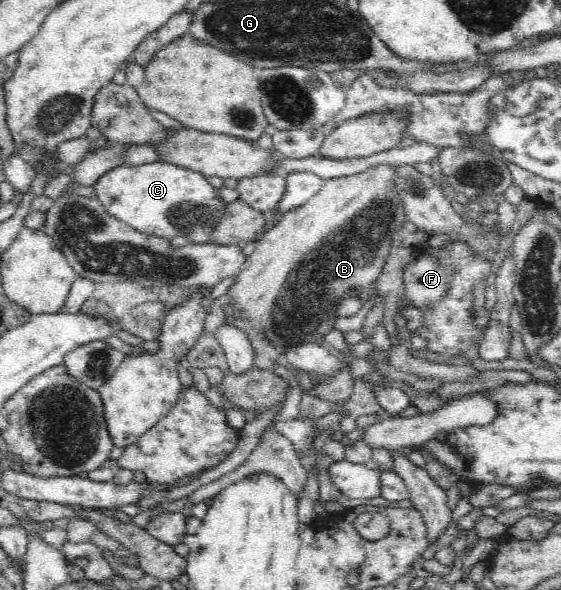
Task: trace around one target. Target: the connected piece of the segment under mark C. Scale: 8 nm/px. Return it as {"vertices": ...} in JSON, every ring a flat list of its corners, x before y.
{"vertices":[[164,162,115,166,94,184,104,208,138,232,168,241,191,236,193,244,216,244,214,232,228,216,228,202,204,173]]}

